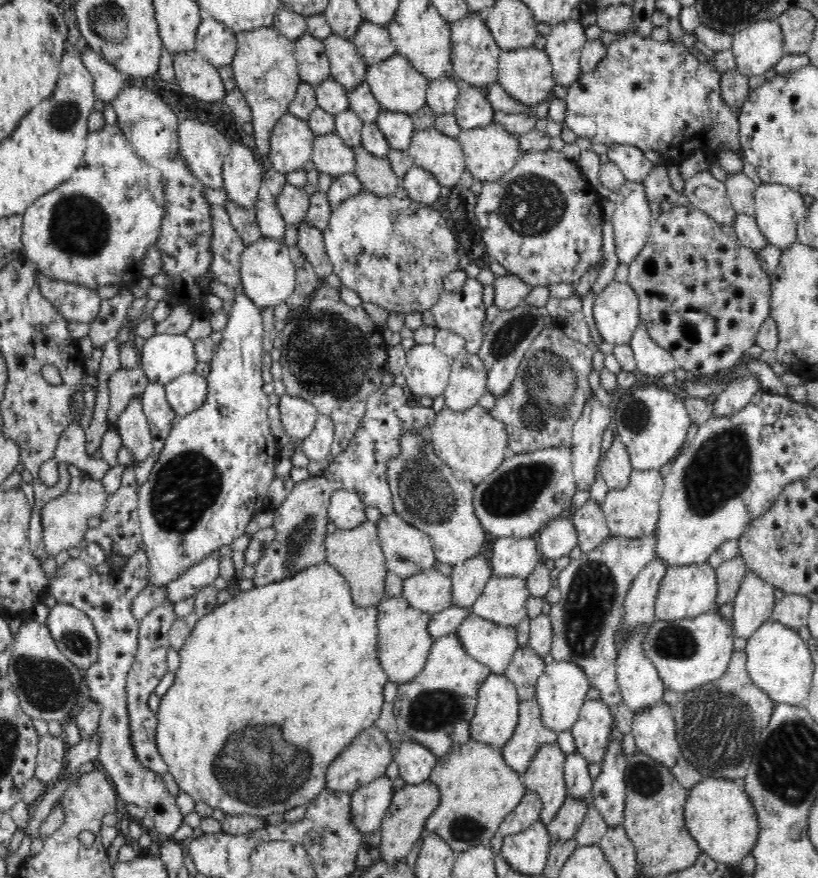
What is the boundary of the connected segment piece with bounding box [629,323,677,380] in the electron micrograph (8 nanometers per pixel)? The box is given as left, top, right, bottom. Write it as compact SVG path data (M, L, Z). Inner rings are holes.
M640 324L636 328L635 333L629 342L630 348L634 353L637 371L650 378L661 378L673 372L676 368L676 359L672 357L672 353L665 348L660 347L644 328L644 324Z

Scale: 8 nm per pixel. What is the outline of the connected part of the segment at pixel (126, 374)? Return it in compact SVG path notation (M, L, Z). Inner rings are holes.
M120 368L108 377L108 390L111 391L111 394L107 420L110 427L115 427L119 414L132 397L141 398L148 383L148 377L140 368Z

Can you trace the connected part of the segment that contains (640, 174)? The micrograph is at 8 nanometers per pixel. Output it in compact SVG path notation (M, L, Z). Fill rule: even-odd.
M611 144L607 148L607 155L621 169L626 181L642 183L656 166L644 157L644 151L630 145Z

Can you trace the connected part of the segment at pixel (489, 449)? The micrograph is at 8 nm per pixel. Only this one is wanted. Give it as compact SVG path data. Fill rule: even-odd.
M480 405L471 406L462 412L444 406L429 427L432 431L430 443L434 453L460 480L480 484L509 455L508 431L504 429L504 423L496 420L488 409Z

